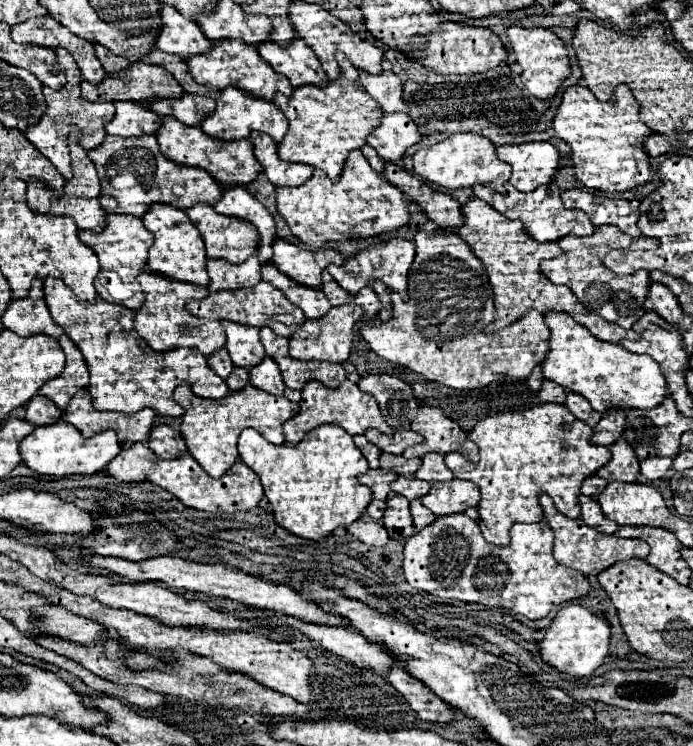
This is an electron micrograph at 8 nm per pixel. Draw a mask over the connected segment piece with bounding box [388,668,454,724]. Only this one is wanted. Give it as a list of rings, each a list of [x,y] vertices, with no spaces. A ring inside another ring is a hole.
[[[392,668],[388,674],[388,682],[406,698],[406,702],[412,706],[412,710],[418,712],[422,720],[438,724],[450,724],[454,720],[450,706],[434,696],[428,686],[416,682],[416,678],[412,678],[404,668]]]

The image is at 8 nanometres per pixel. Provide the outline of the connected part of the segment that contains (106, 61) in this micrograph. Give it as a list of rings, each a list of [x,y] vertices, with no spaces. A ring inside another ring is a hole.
[[[94,46],[94,48],[96,48],[96,56],[98,56],[98,60],[102,62],[104,70],[106,70],[110,76],[114,76],[114,74],[118,74],[118,72],[126,70],[126,66],[130,66],[130,62],[128,62],[128,60],[124,60],[124,58],[120,58],[120,56],[110,54],[110,50],[106,50],[104,46]]]

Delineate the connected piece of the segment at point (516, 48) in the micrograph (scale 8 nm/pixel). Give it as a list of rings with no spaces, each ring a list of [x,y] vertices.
[[[508,28],[508,40],[512,44],[514,56],[518,56],[518,64],[522,66],[522,82],[530,90],[532,96],[540,100],[552,98],[562,82],[570,76],[570,58],[564,42],[550,30],[544,28]]]

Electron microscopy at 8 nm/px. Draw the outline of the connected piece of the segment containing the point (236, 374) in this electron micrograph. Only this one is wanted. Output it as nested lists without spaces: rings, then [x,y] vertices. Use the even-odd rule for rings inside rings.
[[[234,368],[232,374],[228,376],[226,384],[228,384],[228,388],[230,388],[232,392],[244,388],[244,386],[248,384],[248,370],[244,370],[244,368]]]

